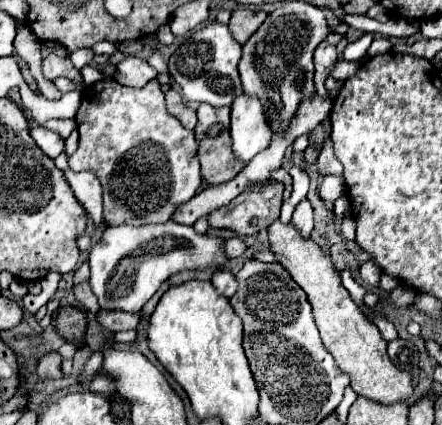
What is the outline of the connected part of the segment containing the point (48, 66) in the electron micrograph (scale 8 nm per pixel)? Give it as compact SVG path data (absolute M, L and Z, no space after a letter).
M53 52L43 59L42 72L45 73L45 77L53 81L55 77L65 75L67 79L71 79L71 81L75 83L77 89L81 89L81 85L83 85L83 77L81 77L81 73L79 73L72 64L69 65L69 61L63 60L64 59L60 59L59 55Z

